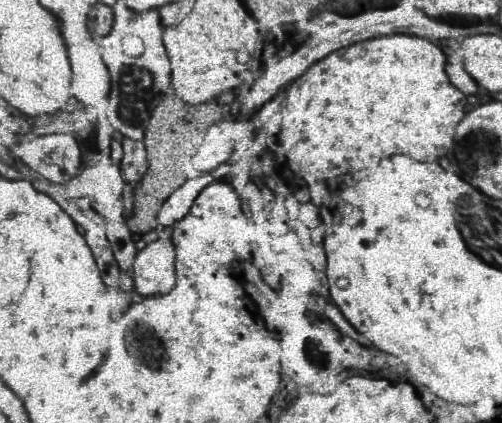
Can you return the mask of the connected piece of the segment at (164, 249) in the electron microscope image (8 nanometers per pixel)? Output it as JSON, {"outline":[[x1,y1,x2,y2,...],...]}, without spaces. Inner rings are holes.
{"outline":[[169,238,147,244,133,266,135,288,143,298,163,296,175,288,175,248]]}

